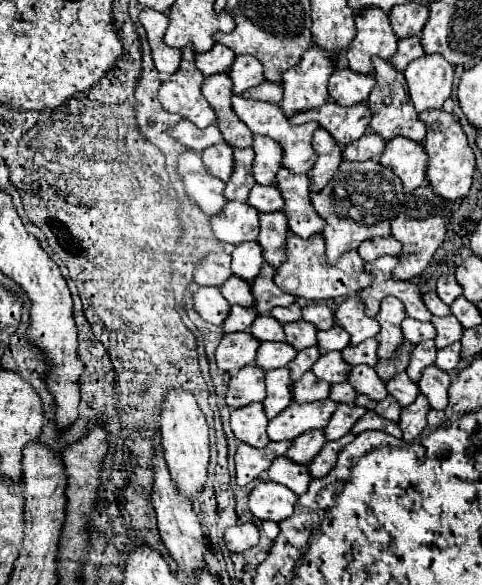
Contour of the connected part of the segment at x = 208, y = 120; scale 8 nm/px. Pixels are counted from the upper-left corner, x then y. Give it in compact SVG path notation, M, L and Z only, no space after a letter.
M186 46L182 48L180 68L168 80L162 82L158 90L158 100L166 112L180 114L198 128L206 128L214 124L216 114L212 114L212 108L200 92L202 82L204 76L194 64L194 48Z

